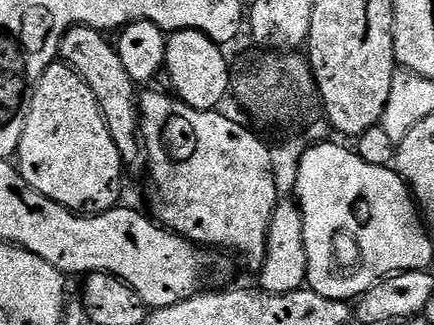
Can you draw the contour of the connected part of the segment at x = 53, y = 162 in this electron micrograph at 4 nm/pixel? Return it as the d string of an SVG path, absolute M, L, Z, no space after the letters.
M65 63L47 67L36 83L24 135L18 144L16 168L40 195L60 203L71 213L106 213L119 204L122 156L116 143L112 143L96 95Z

